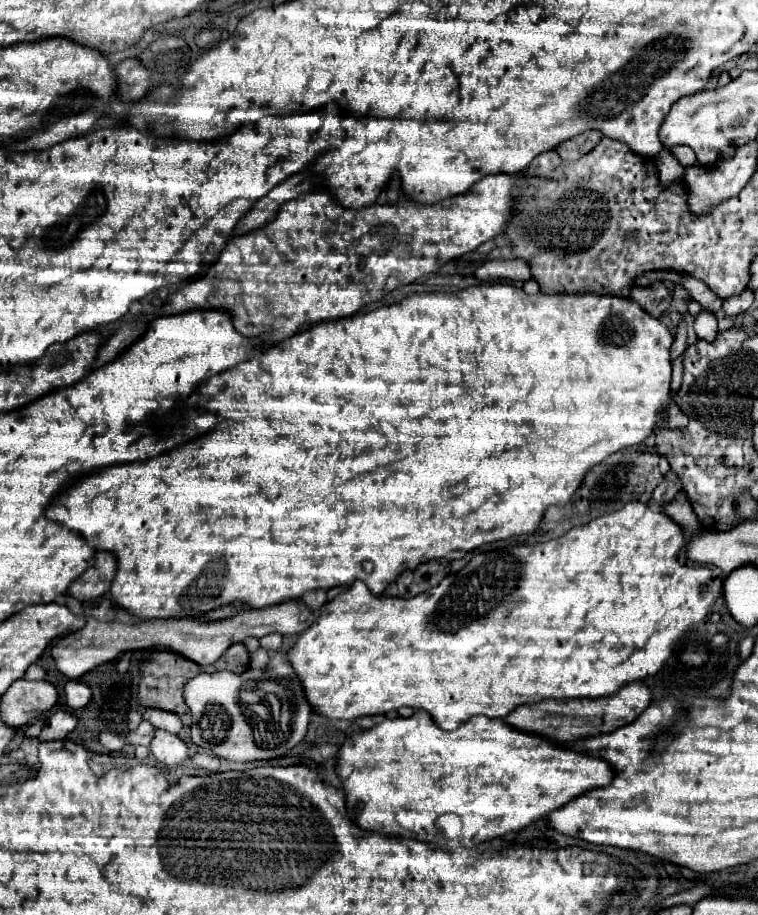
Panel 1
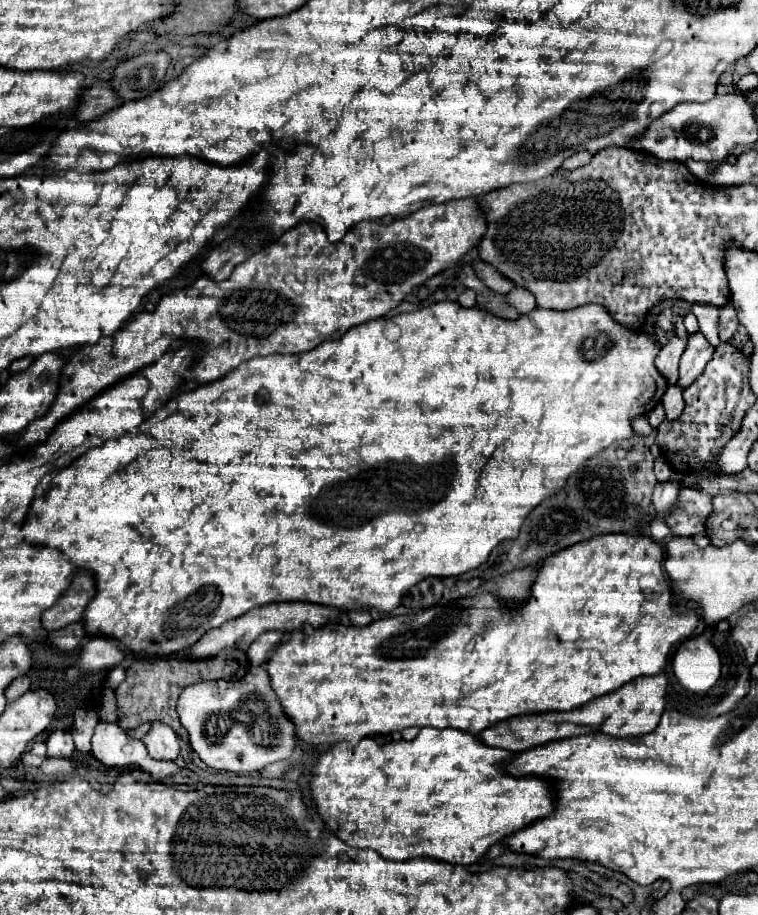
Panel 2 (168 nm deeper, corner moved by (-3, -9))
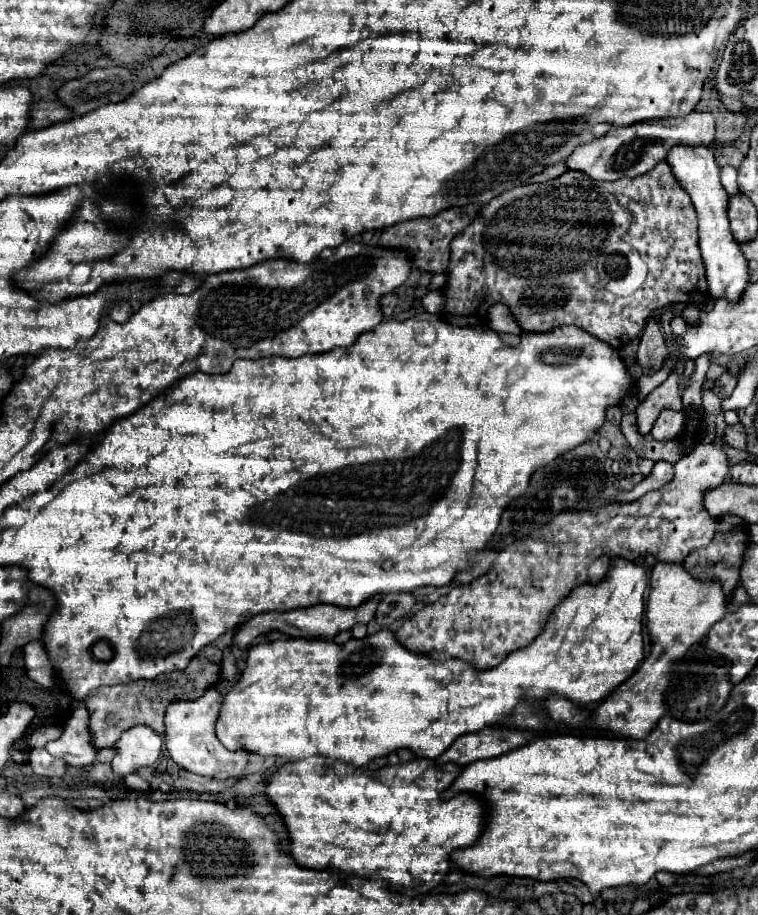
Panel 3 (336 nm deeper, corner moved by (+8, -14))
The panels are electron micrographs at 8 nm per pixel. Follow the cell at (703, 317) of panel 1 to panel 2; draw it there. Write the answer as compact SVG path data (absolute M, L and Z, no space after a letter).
M697 332L697 334L693 334L689 338L687 350L683 352L681 362L679 362L679 380L677 380L677 386L681 390L685 390L703 372L705 364L713 356L713 350L715 348L705 340L705 336L701 332Z

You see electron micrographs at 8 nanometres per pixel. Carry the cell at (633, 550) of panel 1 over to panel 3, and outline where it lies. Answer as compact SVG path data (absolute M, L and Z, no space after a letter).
M610 559L608 565L608 573L600 583L582 583L578 587L574 587L550 613L548 621L542 627L542 633L528 645L522 649L516 649L512 653L508 653L502 663L498 667L490 667L490 669L478 669L468 661L462 659L446 659L446 661L434 661L428 653L414 653L410 649L406 649L392 631L382 629L374 635L366 635L362 639L350 639L344 645L338 645L334 641L326 641L326 639L278 639L278 641L268 641L268 643L256 643L250 647L248 651L248 659L246 659L246 669L240 675L240 681L226 693L224 697L224 707L218 719L218 739L224 743L226 749L240 749L244 747L246 751L258 753L258 755L278 755L278 757L286 757L286 759L304 759L310 755L330 755L336 759L342 759L344 763L350 763L354 767L364 767L370 759L374 757L382 757L388 755L390 751L396 751L400 747L408 747L412 749L418 757L430 757L436 759L440 757L460 735L464 733L472 733L472 731L482 731L488 729L504 719L510 719L514 715L514 709L524 703L528 707L536 707L536 713L544 717L546 725L552 723L552 719L548 717L544 705L548 701L550 695L558 695L558 697L566 697L568 701L572 701L578 707L586 707L586 705L596 705L600 701L604 701L616 687L620 687L620 683L624 683L634 671L636 667L644 661L646 651L644 651L644 595L646 595L646 587L648 587L648 575L646 569L630 559Z

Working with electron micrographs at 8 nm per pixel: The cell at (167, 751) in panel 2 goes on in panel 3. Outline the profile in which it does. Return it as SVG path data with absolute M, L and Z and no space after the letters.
M136 725L124 731L118 739L118 753L112 759L112 771L118 775L128 775L140 767L154 765L162 753L162 737L146 725Z

